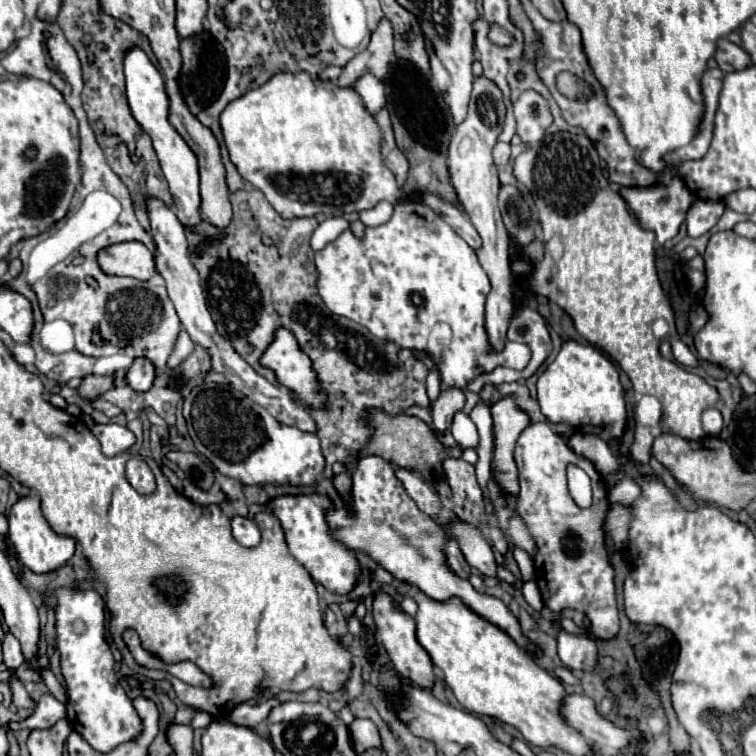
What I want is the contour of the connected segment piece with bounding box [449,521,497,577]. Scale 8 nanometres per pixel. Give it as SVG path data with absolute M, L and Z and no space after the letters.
M455 521L455 523L451 523L449 533L453 533L453 537L457 539L457 543L471 567L475 567L485 577L497 577L497 561L495 561L493 549L483 539L479 529L471 527L469 523Z

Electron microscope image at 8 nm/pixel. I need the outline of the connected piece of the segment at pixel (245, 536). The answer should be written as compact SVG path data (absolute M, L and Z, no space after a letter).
M235 517L231 521L233 527L233 537L243 545L243 547L255 547L261 541L261 533L257 529L257 525L251 519L245 517Z

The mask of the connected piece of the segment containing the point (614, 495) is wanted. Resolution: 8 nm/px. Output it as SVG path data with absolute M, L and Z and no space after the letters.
M623 479L623 481L619 481L619 483L609 491L609 503L611 503L611 505L619 503L619 505L629 507L629 505L635 501L637 495L639 495L637 483L631 481L631 479Z

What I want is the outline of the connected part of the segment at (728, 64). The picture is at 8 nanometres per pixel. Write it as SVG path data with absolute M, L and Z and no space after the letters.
M725 39L717 41L717 51L715 51L715 57L713 57L719 65L719 69L723 69L725 73L729 71L739 71L739 69L745 69L751 59L749 55L735 43L729 43Z

